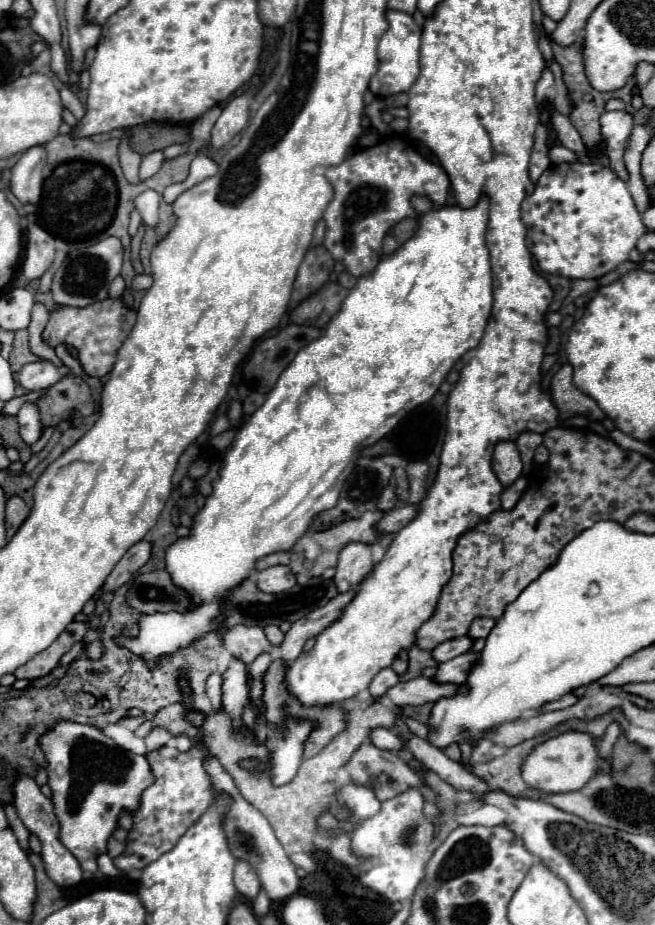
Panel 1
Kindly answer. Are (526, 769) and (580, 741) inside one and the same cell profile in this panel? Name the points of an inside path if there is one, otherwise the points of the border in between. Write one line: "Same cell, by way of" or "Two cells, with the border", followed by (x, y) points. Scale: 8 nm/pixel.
Same cell, by way of (539, 756)

